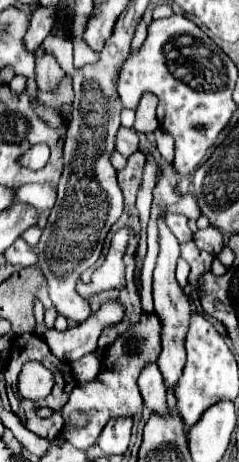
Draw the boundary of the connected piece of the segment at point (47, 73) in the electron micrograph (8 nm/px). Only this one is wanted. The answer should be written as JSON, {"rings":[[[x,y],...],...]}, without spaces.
{"rings":[[[41,50],[35,52],[35,60],[37,60],[37,86],[41,90],[55,90],[55,86],[59,86],[59,82],[65,78],[65,72],[61,70],[61,66],[55,62],[53,56],[43,54]]]}

